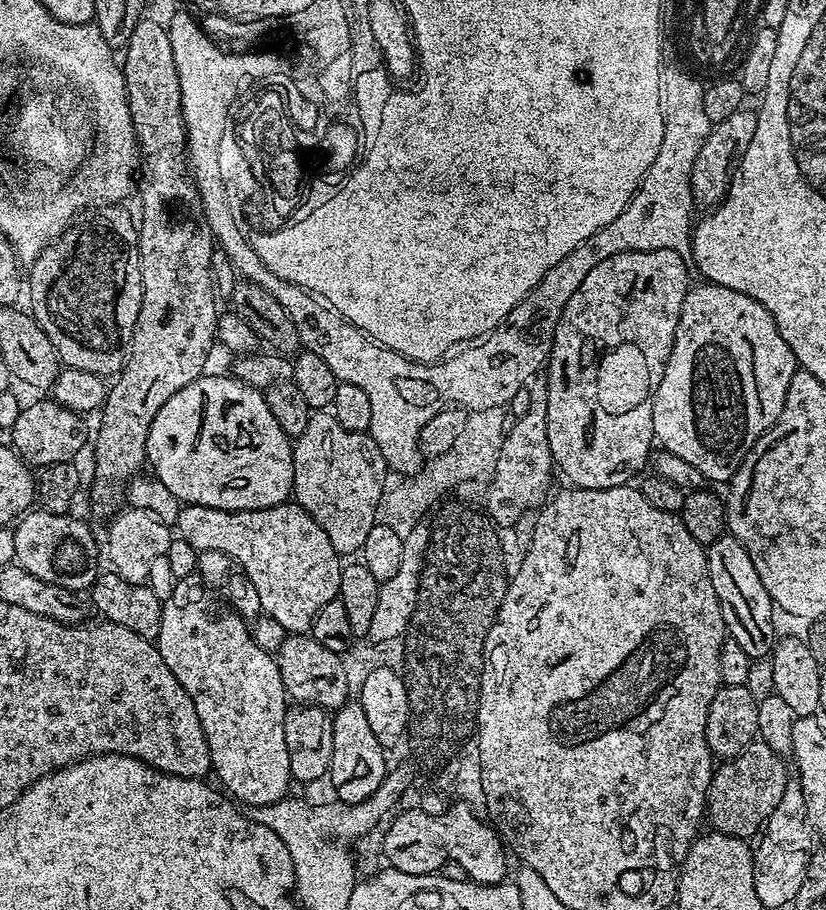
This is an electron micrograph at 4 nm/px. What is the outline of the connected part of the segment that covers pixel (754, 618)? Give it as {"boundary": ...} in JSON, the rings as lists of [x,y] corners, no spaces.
{"boundary":[[[731,534],[719,536],[713,544],[707,545],[706,551],[710,586],[714,586],[714,594],[718,594],[718,602],[722,610],[727,635],[734,642],[738,642],[738,646],[742,646],[742,650],[746,650],[748,656],[753,658],[767,657],[776,647],[778,639],[776,624],[772,621],[774,605],[770,594],[766,594],[766,586],[762,586],[762,578],[758,578],[758,570],[754,570],[754,562],[750,562],[750,554],[746,554],[742,542],[738,542],[735,536]]]}

